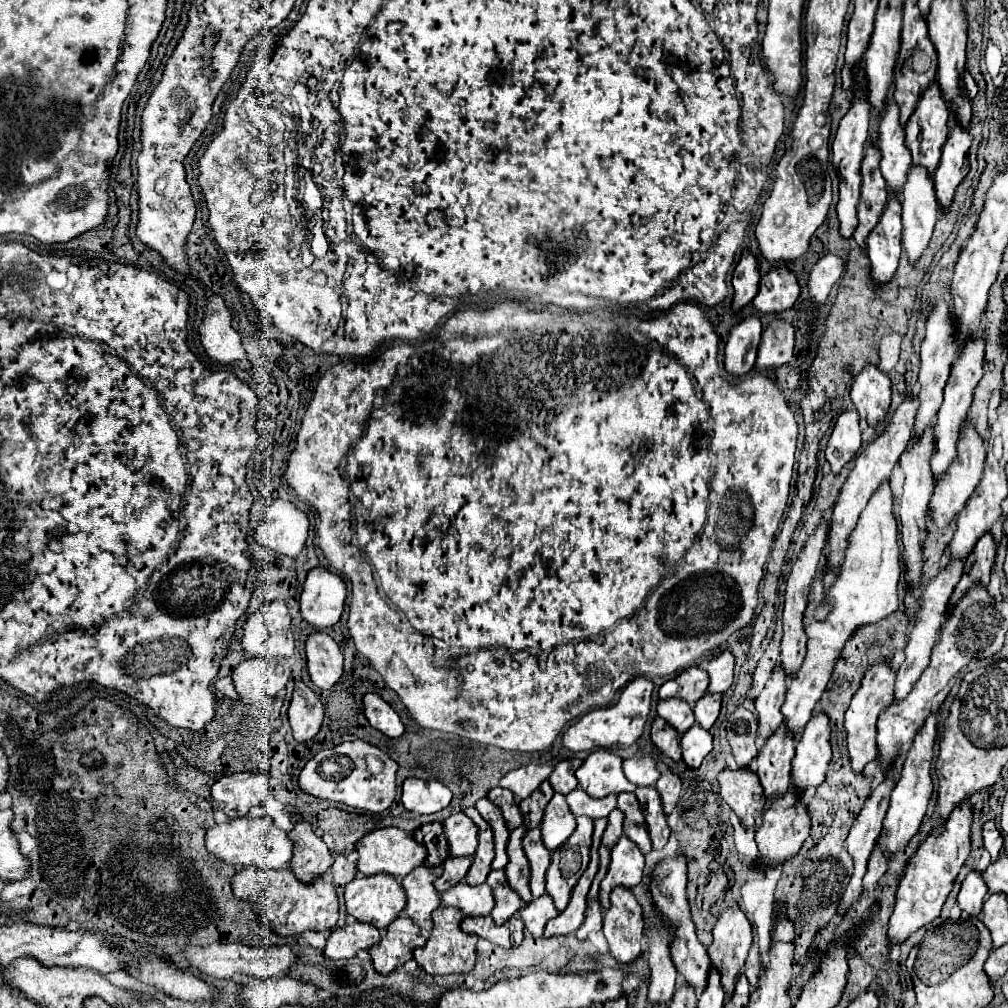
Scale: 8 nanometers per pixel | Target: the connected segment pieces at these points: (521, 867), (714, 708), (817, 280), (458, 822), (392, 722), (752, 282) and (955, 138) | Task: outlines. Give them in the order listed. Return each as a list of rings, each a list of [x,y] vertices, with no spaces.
[[[526,825],[514,829],[510,833],[510,839],[508,839],[508,865],[506,865],[506,879],[508,879],[508,885],[526,901],[530,903],[532,901],[532,893],[530,893],[530,887],[528,887],[528,873],[530,873],[530,865],[528,865],[528,859],[522,851],[522,837],[526,833]]]
[[[706,693],[694,707],[694,715],[696,715],[696,721],[700,727],[704,729],[710,729],[720,713],[720,701],[722,701],[722,695],[718,693]]]
[[[826,255],[812,267],[808,289],[810,289],[810,299],[814,307],[826,301],[832,285],[840,279],[842,269],[844,269],[844,261],[836,255]]]
[[[464,813],[450,815],[442,825],[444,825],[444,833],[448,839],[448,847],[450,847],[452,857],[474,855],[476,843],[478,843],[478,829]]]
[[[378,693],[364,695],[364,715],[372,727],[388,737],[400,737],[404,733],[404,725],[398,713]]]
[[[744,253],[732,273],[732,285],[734,285],[732,309],[734,311],[740,311],[756,297],[758,281],[760,281],[760,273],[758,273],[758,265],[756,265],[754,255]]]
[[[954,125],[942,149],[942,161],[938,169],[934,171],[934,191],[942,211],[946,211],[952,205],[956,187],[962,183],[962,179],[970,171],[968,147],[970,147],[970,133]]]

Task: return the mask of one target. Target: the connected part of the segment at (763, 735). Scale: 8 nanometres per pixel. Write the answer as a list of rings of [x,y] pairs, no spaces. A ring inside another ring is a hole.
[[[774,669],[770,681],[766,683],[764,691],[756,699],[756,711],[758,711],[758,735],[762,741],[772,737],[776,729],[782,725],[782,701],[786,697],[786,673],[782,669]]]

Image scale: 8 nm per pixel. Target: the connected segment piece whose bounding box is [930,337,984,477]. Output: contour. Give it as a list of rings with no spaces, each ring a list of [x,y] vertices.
[[[974,337],[974,341],[970,341],[970,345],[966,345],[966,349],[962,349],[960,357],[954,361],[952,365],[952,373],[950,379],[946,383],[944,389],[944,403],[942,409],[938,411],[938,421],[934,425],[934,435],[936,435],[936,447],[934,447],[934,455],[932,455],[932,473],[934,477],[940,477],[942,473],[948,471],[948,467],[952,465],[954,457],[956,457],[956,445],[960,439],[960,429],[966,421],[968,409],[972,405],[972,395],[974,395],[974,387],[978,385],[978,381],[982,379],[982,359],[984,359],[984,341],[980,337]]]

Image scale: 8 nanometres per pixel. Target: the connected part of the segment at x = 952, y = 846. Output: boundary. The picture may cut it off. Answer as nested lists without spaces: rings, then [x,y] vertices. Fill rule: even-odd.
[[[964,801],[962,805],[958,805],[958,809],[952,811],[950,817],[946,819],[942,829],[938,827],[932,829],[926,841],[918,847],[918,851],[908,861],[906,875],[902,877],[898,885],[896,905],[894,905],[894,913],[890,917],[890,927],[888,927],[888,937],[892,943],[906,941],[910,933],[932,923],[940,915],[946,903],[946,897],[952,891],[952,883],[972,851],[972,841],[970,841],[972,815],[974,811],[970,801]]]

